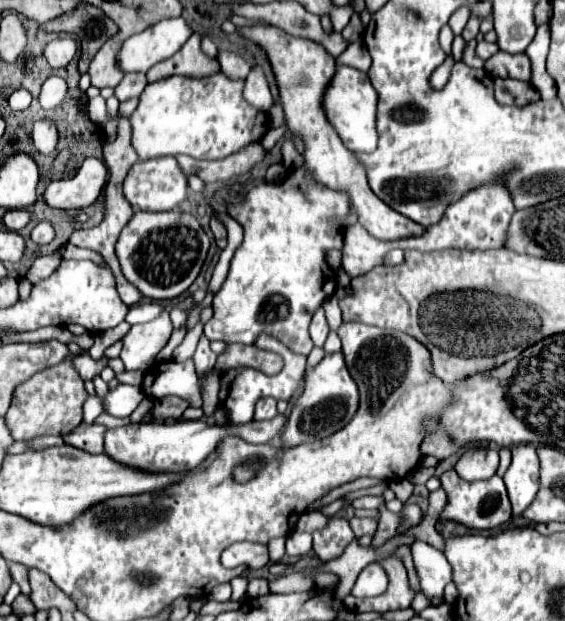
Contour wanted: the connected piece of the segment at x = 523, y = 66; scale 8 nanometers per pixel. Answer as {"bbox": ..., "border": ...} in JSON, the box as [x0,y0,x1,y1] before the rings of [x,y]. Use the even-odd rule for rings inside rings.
{"bbox":[486,51,530,83],"border":[[[498,51],[494,57],[490,57],[486,61],[486,71],[492,77],[510,77],[510,79],[518,79],[518,81],[526,81],[530,83],[530,59],[526,53],[518,53],[518,55],[506,55],[504,51]]]}

